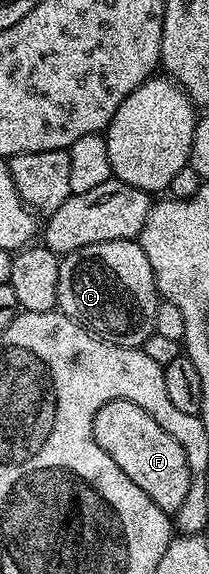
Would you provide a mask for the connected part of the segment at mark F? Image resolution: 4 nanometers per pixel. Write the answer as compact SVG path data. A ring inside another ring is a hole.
M107 401L107 405L103 405L95 413L93 436L97 444L115 461L115 465L119 465L119 469L123 469L123 473L127 473L127 477L131 477L131 481L135 481L135 485L139 485L139 489L143 489L143 493L147 493L147 497L151 497L151 501L159 505L159 509L170 513L181 510L191 482L189 462L179 441L175 441L175 437L171 437L171 433L156 423L151 415L131 401Z

